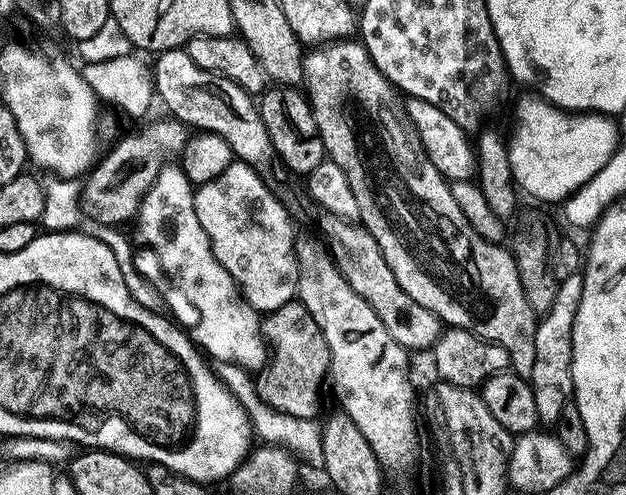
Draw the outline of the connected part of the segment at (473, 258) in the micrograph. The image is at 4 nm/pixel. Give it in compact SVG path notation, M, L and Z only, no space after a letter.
M342 38L310 47L304 53L301 70L304 76L303 88L307 93L310 106L313 107L311 120L312 123L317 123L315 131L318 136L323 138L326 157L335 161L339 170L343 170L343 174L347 174L347 182L351 182L351 190L355 194L355 199L359 201L360 223L371 234L371 238L375 238L375 242L379 242L379 250L383 250L383 258L387 258L387 266L391 266L391 274L395 274L395 282L399 282L399 286L403 286L403 290L407 290L407 294L411 294L411 298L415 298L415 302L419 302L419 306L427 306L427 310L436 314L441 319L442 325L474 332L479 338L503 346L503 350L507 350L509 355L509 368L518 376L532 377L535 370L535 330L539 316L538 313L531 310L531 302L527 302L527 294L523 294L523 282L519 282L517 260L508 247L487 242L483 238L479 238L479 234L475 234L475 230L471 230L471 222L467 222L467 218L463 218L463 210L459 210L459 205L455 203L450 181L441 176L439 170L435 170L431 158L427 158L423 142L419 138L417 128L413 125L413 119L405 109L402 93L394 88L393 83L378 70L364 44L353 38Z

